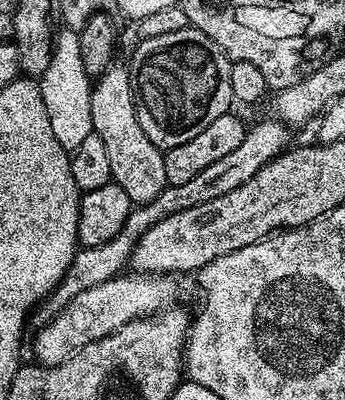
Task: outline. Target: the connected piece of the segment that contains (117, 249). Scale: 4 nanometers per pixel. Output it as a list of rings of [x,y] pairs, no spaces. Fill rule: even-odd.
[[[272,116],[266,118],[267,120],[257,122],[254,126],[250,125],[246,129],[245,139],[243,144],[239,144],[239,148],[234,148],[230,154],[223,156],[223,160],[215,160],[215,164],[203,168],[203,172],[198,172],[192,180],[187,180],[187,184],[178,186],[167,184],[163,188],[163,192],[159,192],[159,196],[155,196],[155,200],[142,206],[134,205],[119,232],[119,236],[115,236],[102,246],[87,246],[78,249],[68,272],[63,276],[63,280],[53,289],[53,293],[40,306],[36,307],[36,325],[38,327],[47,325],[68,302],[75,300],[75,296],[79,296],[79,292],[83,292],[87,288],[95,288],[95,284],[103,284],[107,280],[118,277],[126,269],[129,258],[133,255],[135,244],[143,236],[143,232],[147,232],[147,228],[159,224],[159,220],[163,220],[175,212],[183,212],[183,208],[195,208],[195,204],[207,204],[207,200],[215,200],[215,196],[227,196],[227,192],[239,188],[239,184],[247,184],[247,180],[251,180],[251,176],[255,176],[255,172],[259,172],[259,168],[263,168],[270,160],[278,158],[280,154],[290,149],[290,127],[283,122],[278,122]]]

